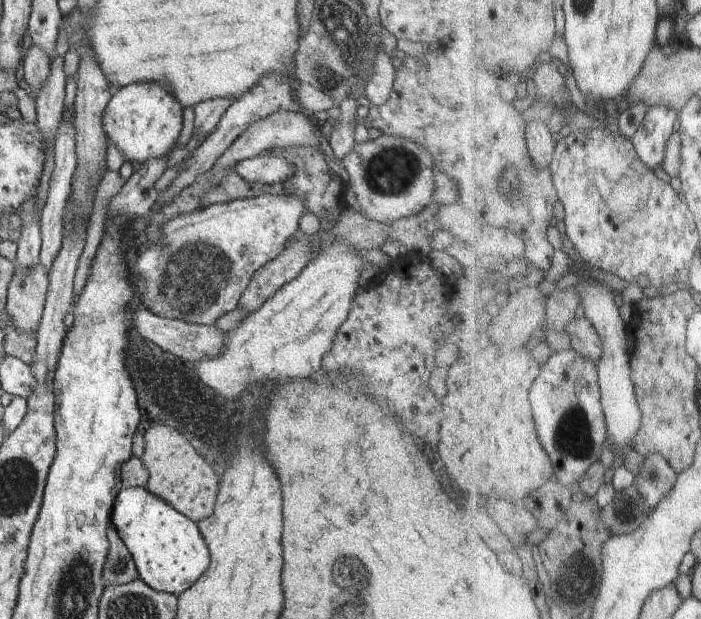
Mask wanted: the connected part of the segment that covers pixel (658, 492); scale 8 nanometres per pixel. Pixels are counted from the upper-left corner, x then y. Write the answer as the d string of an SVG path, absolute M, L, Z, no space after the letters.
M658 453L645 460L638 484L654 508L657 508L674 492L680 475L667 458Z

